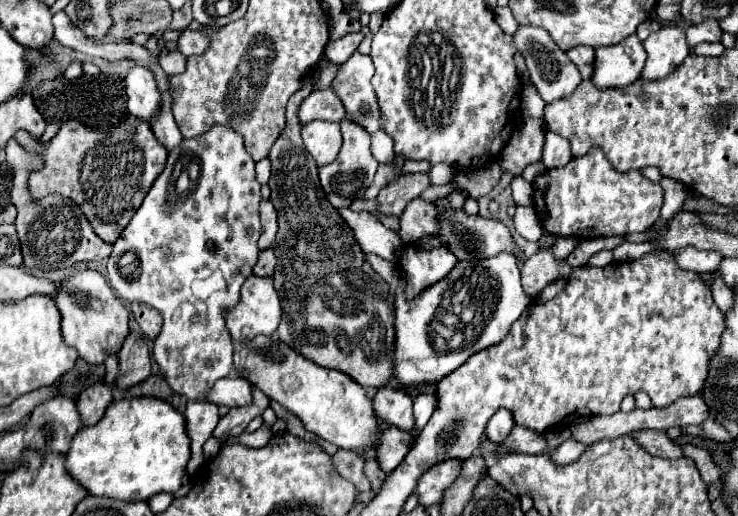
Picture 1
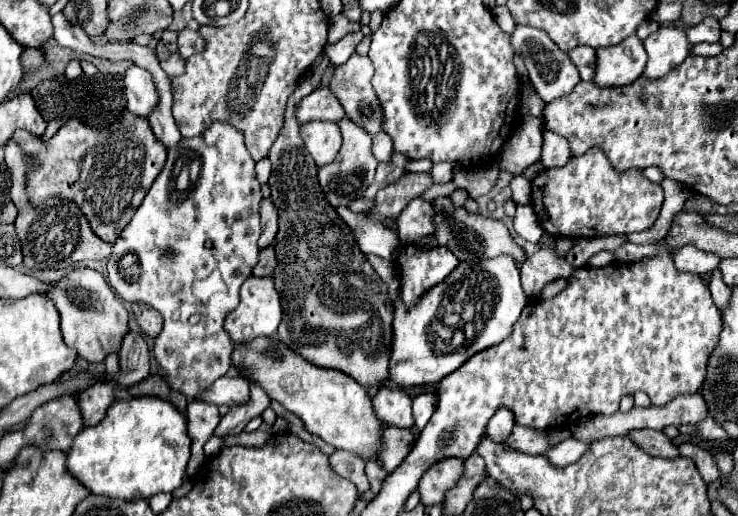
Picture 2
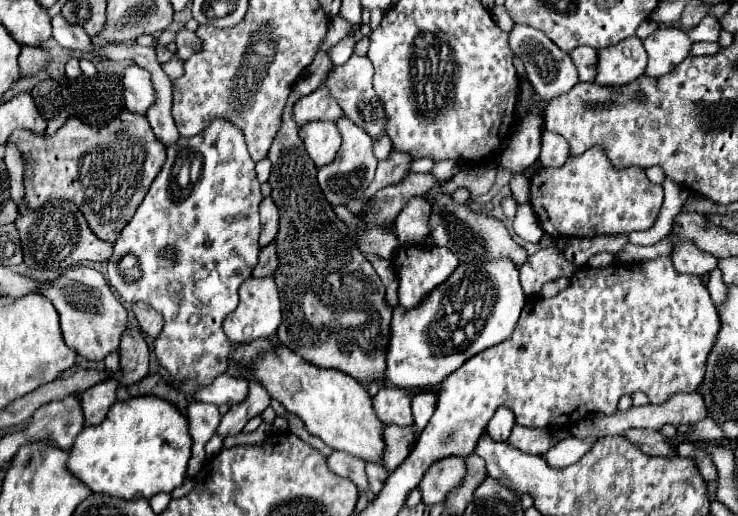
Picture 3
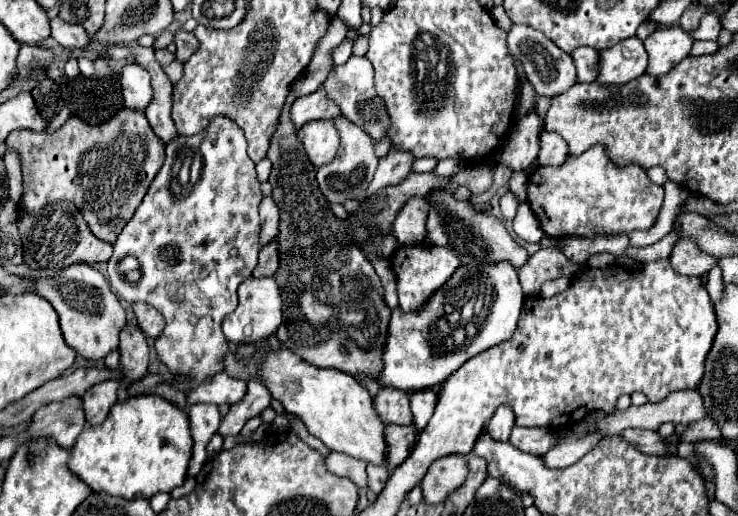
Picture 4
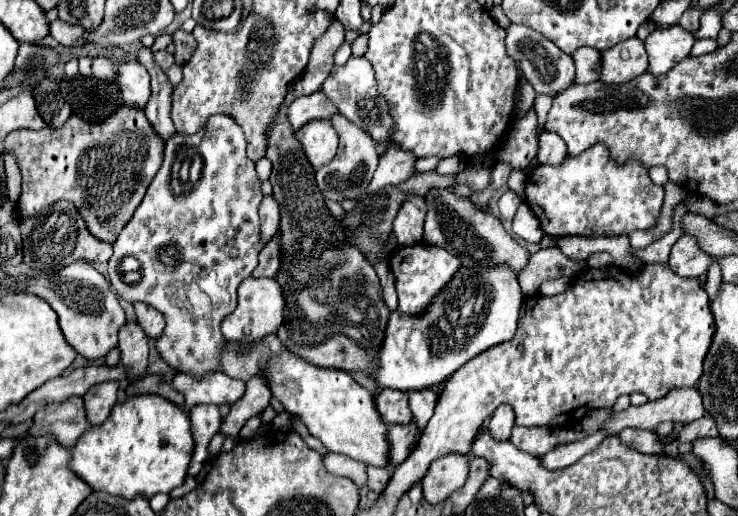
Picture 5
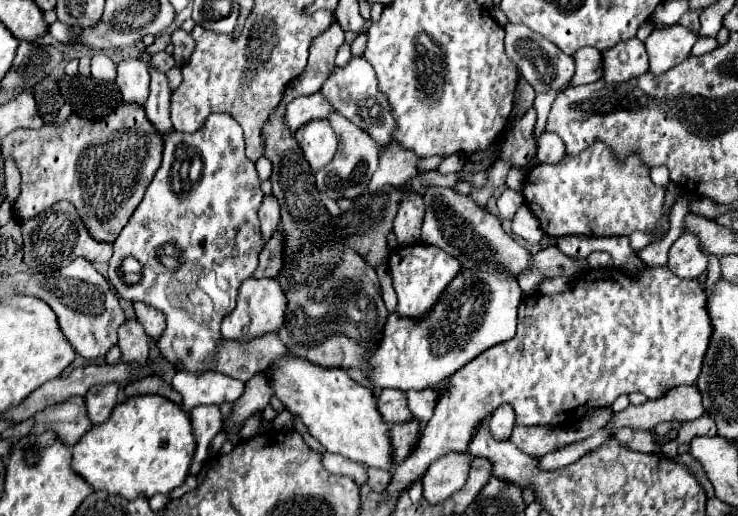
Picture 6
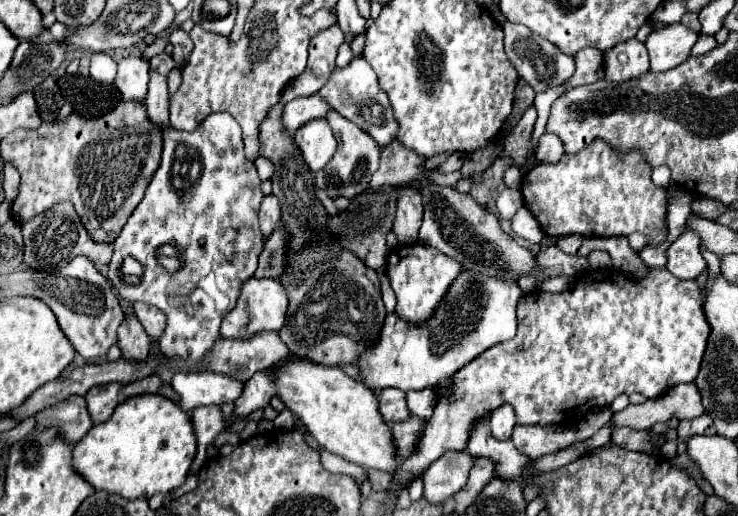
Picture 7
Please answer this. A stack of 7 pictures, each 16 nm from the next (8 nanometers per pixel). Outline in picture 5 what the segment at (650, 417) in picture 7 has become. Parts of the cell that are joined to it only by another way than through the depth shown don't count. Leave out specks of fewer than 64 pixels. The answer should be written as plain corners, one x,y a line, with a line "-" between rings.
678,388
672,390
664,400
646,402
642,406
628,406
622,412
614,412
606,422
604,430
616,434
622,428
640,428
654,430
660,422
692,422
704,416
702,396
696,388

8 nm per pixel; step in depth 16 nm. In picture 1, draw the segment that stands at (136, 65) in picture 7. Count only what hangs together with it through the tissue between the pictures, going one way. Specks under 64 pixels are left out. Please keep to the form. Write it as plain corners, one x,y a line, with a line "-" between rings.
134,66
128,70
124,82
126,82
126,96
128,96
128,112
142,120
150,120
150,116
160,106
160,92
156,88
152,72

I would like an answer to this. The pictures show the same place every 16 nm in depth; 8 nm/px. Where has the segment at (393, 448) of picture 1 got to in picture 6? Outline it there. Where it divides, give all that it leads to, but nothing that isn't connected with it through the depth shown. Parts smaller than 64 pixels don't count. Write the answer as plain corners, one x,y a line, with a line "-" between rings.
410,418
408,422
398,422
390,426
392,444
396,448
396,460
406,460
418,446
422,426
416,418

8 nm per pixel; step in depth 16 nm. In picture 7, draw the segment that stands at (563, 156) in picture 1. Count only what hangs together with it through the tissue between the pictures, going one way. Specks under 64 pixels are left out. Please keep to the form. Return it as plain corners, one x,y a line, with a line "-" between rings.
542,134
534,158
538,162
558,162
562,158
562,154
564,154
564,146
562,146
560,138
554,134

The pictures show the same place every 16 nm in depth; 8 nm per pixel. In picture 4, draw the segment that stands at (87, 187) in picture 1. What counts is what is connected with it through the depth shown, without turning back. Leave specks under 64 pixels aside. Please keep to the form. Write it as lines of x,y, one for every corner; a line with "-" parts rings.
126,106
120,108
110,120
98,126
86,124
78,116
70,116
66,124
54,132
48,132
48,128
40,132
16,130
12,132
12,136
6,138
4,144
6,148
12,148
18,154
22,166
24,194
20,200
20,214
36,214
44,210
46,204
52,204
56,200
70,200
78,206
90,232
104,242
116,242
120,230
132,218
152,178
160,170
160,164
164,162
164,142
154,134
144,112

